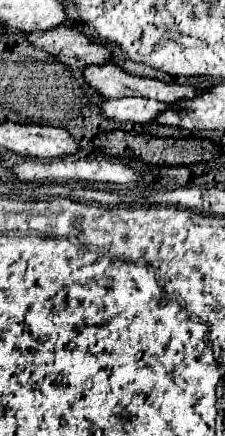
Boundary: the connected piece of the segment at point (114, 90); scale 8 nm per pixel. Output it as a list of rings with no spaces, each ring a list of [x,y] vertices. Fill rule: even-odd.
[[[107,63],[107,65],[89,65],[83,71],[85,81],[101,93],[104,99],[120,99],[123,97],[145,97],[157,101],[181,101],[193,99],[205,89],[197,89],[191,85],[177,85],[177,83],[163,83],[151,77],[137,77],[125,73],[121,67]]]

